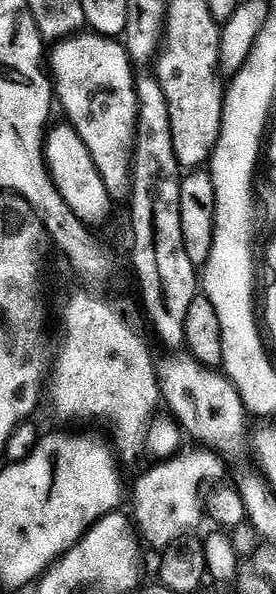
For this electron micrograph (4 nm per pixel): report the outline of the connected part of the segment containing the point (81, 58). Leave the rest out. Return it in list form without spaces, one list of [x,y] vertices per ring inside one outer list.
[[[92,30],[82,31],[80,34],[70,36],[58,43],[54,52],[51,52],[51,60],[53,56],[53,72],[51,68],[51,79],[55,85],[55,96],[59,101],[59,108],[65,111],[64,119],[73,125],[74,130],[79,134],[79,138],[83,138],[83,142],[87,146],[87,150],[91,154],[91,162],[95,162],[96,169],[99,170],[100,177],[103,178],[104,184],[107,186],[110,195],[117,198],[120,192],[125,193],[130,189],[132,181],[133,167],[133,146],[136,142],[137,128],[137,90],[135,86],[135,69],[133,70],[129,51],[125,49],[124,43],[120,39],[110,38],[103,35],[98,35]]]

